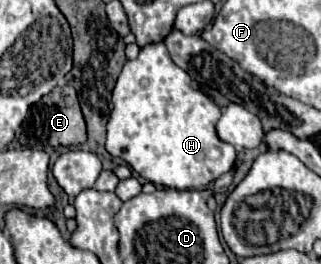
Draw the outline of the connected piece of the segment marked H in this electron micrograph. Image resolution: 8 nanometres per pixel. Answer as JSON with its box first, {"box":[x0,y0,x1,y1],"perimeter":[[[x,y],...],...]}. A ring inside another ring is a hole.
{"box":[105,43,237,189],"perimeter":[[[163,43],[145,45],[137,59],[127,61],[113,89],[113,111],[107,123],[105,149],[111,157],[123,159],[143,179],[169,189],[201,189],[227,173],[237,157],[233,145],[221,141],[215,133],[215,123],[221,117],[219,107],[201,91],[193,89],[191,77],[177,67]]]}

